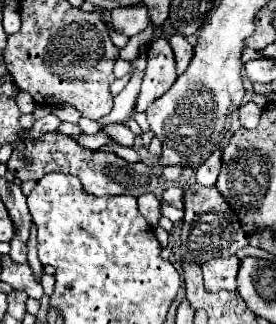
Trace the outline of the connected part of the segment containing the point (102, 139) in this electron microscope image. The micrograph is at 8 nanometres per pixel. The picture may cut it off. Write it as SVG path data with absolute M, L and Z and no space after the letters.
M99 131L93 135L82 134L72 136L72 138L75 139L79 144L91 150L99 149L102 146L114 141L108 134L102 131Z

